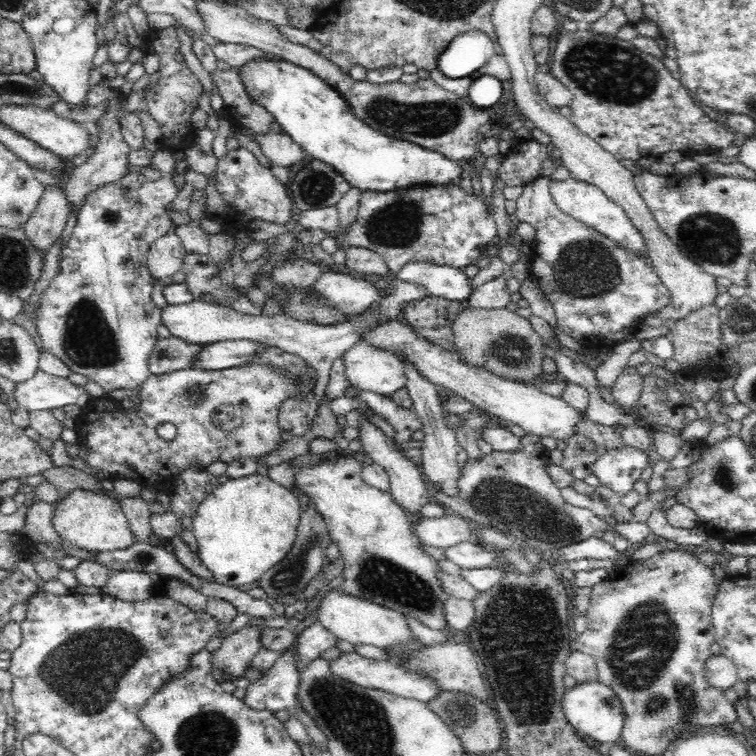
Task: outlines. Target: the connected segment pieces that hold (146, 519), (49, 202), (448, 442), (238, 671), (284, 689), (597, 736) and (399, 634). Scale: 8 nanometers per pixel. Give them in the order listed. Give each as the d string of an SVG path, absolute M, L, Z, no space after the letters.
M118 497L121 502L122 510L126 515L128 524L136 543L150 543L153 531L151 527L151 512L149 509L150 503L138 497Z
M44 187L42 199L24 224L25 237L38 250L47 250L60 238L68 220L68 200L58 187Z
M400 354L400 359L402 359L403 362L403 367L405 370L405 375L407 378L407 384L406 387L409 390L409 394L410 397L413 399L413 410L414 413L416 413L416 415L418 415L418 419L420 419L420 423L422 423L422 428L421 430L424 431L424 440L422 440L422 461L423 461L423 465L421 467L424 478L426 479L426 481L432 485L432 489L433 488L437 488L440 489L442 491L444 491L444 493L446 493L446 495L450 495L450 497L453 497L456 493L457 493L457 489L458 489L458 476L460 476L460 470L459 467L457 466L457 455L458 452L460 450L460 447L458 445L458 440L457 440L457 432L455 432L455 430L453 430L452 428L447 428L448 424L445 422L445 413L443 412L443 406L441 405L441 402L439 402L439 395L438 395L438 391L436 389L435 384L432 384L432 382L427 381L426 378L424 378L417 370L416 367L411 363L408 362L407 360L405 360L405 358L401 358L401 354Z
M246 625L223 638L220 648L212 652L212 675L215 676L219 684L224 682L232 683L236 678L245 676L254 655L262 648L260 634L262 634L262 626Z
M292 646L275 660L261 680L250 683L242 700L254 710L288 710L290 716L295 716L300 710L296 707L298 659L297 646Z
M597 681L578 683L570 690L565 690L561 703L566 720L580 736L588 734L597 745L620 742L624 718L622 703L617 694L606 684Z
M334 588L324 594L317 606L317 623L323 624L337 640L347 640L352 644L372 644L378 648L389 649L394 645L403 645L413 638L409 623L404 614L388 607L352 597Z

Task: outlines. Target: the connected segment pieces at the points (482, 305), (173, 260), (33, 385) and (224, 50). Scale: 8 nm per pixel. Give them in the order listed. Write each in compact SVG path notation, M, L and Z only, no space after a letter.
M508 268L498 278L477 286L468 298L471 306L478 309L504 308L510 302L511 293L506 285L509 277L511 277L511 272Z
M173 224L164 236L161 236L148 248L148 270L155 279L171 277L182 268L184 256L188 251L182 245Z
M40 368L30 380L16 383L12 396L28 412L52 411L72 404L82 408L92 400L84 386L73 384L68 377L48 374Z
M219 43L215 46L211 46L214 56L218 60L222 60L228 63L229 66L242 68L246 66L248 62L254 62L254 60L260 60L265 58L267 61L282 61L282 56L272 55L264 51L260 51L253 46L246 46L245 44L232 44L232 43Z

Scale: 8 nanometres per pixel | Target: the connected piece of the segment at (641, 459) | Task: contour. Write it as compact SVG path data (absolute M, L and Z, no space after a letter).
M624 446L620 450L607 451L601 455L592 468L592 474L600 480L602 486L608 486L624 496L624 492L634 489L634 484L641 478L643 470L650 467L648 459L647 452Z

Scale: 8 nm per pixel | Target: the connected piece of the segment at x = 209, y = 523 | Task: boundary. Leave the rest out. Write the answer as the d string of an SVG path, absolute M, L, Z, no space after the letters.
M252 474L245 478L229 479L225 484L216 486L199 504L194 518L188 522L198 544L198 558L213 574L213 580L224 586L237 588L252 584L274 564L278 564L293 548L302 512L298 497L293 488L282 487L270 476Z

